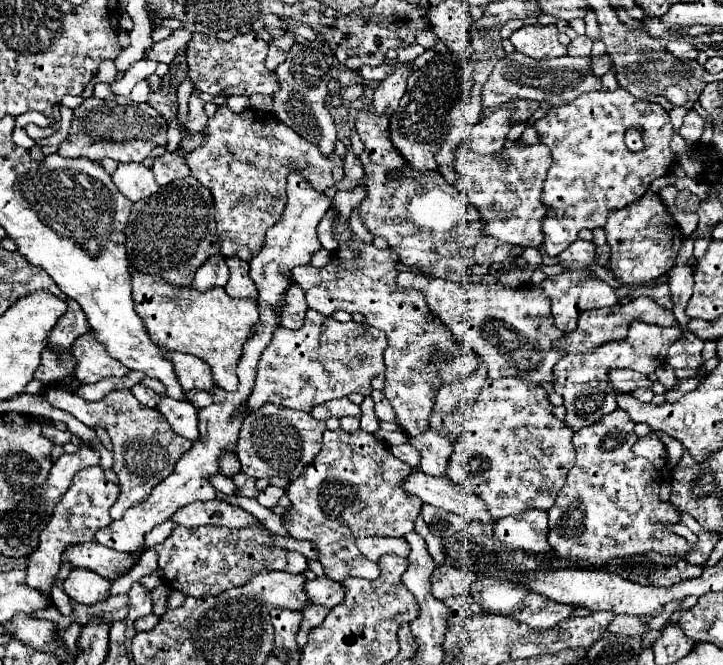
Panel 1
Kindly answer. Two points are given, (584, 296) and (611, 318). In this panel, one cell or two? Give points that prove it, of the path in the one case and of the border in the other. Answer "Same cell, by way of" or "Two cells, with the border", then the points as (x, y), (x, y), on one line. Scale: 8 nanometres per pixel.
Two cells, with the border (566, 335), (573, 334), (573, 332), (578, 328), (578, 321), (580, 315), (583, 312), (588, 312), (589, 310), (601, 308), (612, 308), (621, 305)

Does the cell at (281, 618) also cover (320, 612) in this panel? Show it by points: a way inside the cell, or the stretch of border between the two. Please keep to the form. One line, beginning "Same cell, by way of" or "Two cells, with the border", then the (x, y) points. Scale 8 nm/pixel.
Two cells, with the border (298, 651), (296, 639), (300, 628), (300, 623), (303, 619), (303, 609)

